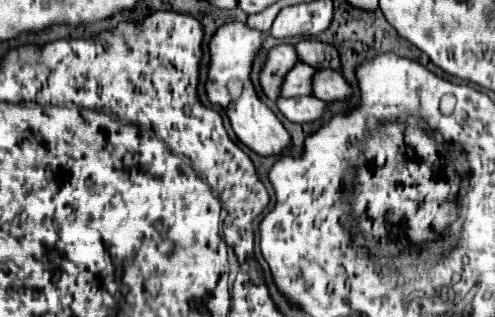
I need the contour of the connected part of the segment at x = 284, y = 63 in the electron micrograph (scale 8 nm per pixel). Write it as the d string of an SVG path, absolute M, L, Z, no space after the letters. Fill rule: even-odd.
M279 44L269 50L265 64L259 72L261 88L269 100L275 102L279 98L279 88L281 88L283 76L293 68L295 62L297 62L297 54L291 44Z

